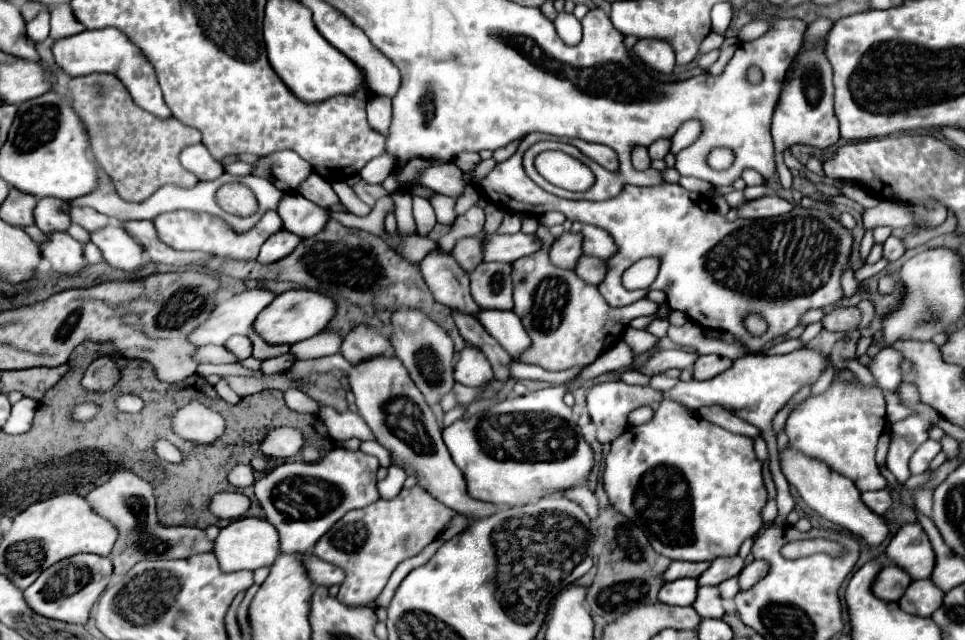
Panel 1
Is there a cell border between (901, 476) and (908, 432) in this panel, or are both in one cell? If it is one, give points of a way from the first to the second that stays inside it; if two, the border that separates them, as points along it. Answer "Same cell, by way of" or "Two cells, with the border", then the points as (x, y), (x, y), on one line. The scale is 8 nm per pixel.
Same cell, by way of (904, 454)

